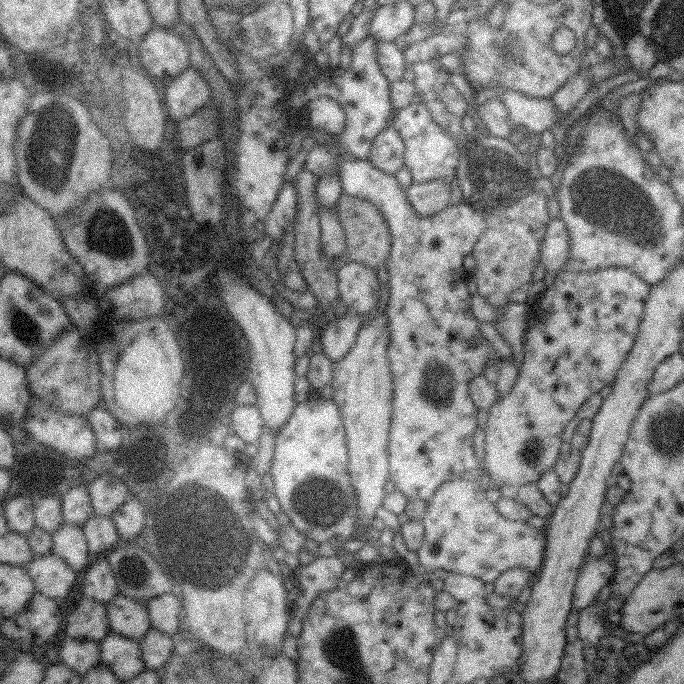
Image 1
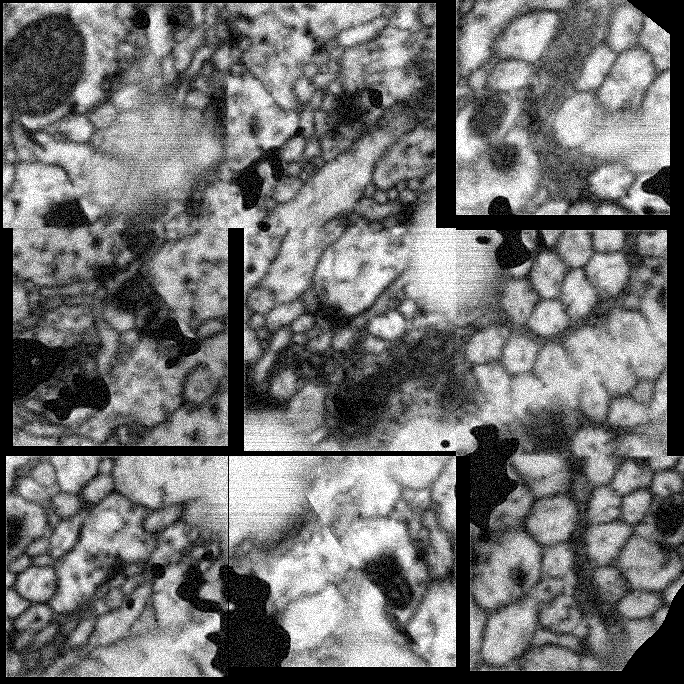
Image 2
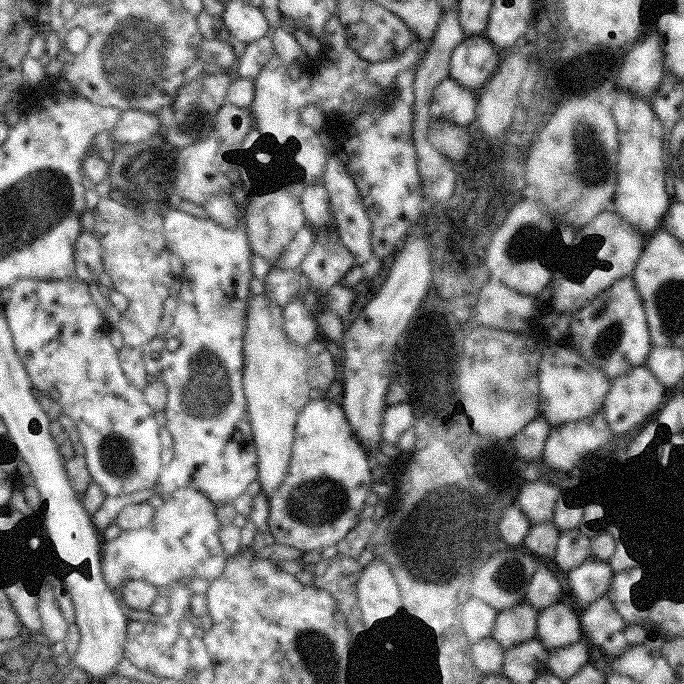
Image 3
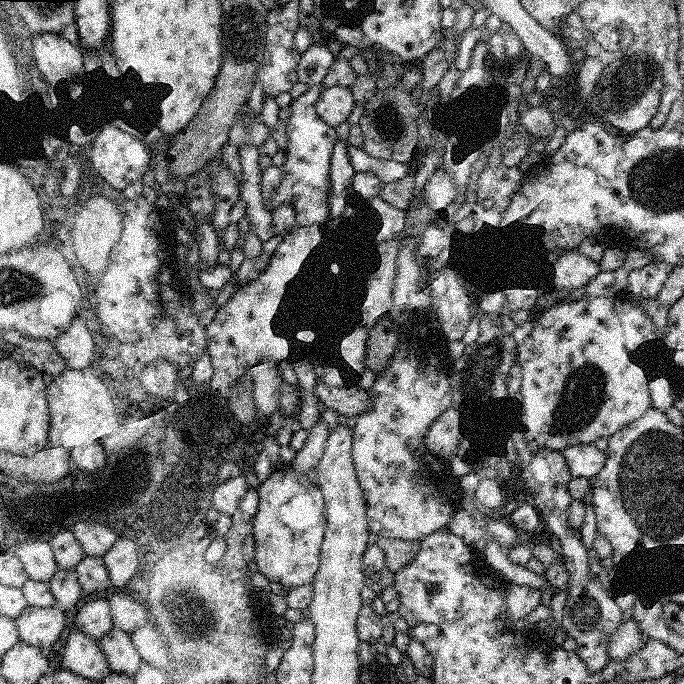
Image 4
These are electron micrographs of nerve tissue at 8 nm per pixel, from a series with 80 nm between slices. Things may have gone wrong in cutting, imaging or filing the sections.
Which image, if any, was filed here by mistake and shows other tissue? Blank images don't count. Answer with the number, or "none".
none

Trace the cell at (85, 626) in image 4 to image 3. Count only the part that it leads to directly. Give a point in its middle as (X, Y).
(542, 590)

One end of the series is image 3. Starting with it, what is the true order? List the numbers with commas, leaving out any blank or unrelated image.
3, 1, 2, 4

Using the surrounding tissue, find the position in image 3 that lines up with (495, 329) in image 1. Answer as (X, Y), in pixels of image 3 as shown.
(145, 333)

